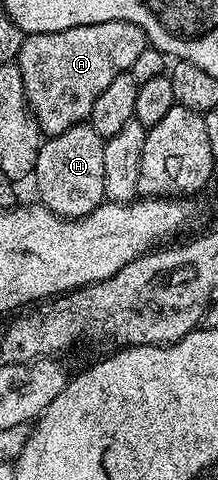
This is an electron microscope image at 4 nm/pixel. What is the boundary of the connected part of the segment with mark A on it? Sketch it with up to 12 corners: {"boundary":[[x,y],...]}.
{"boundary":[[125,21],[24,38],[17,66],[44,136],[149,46]]}

